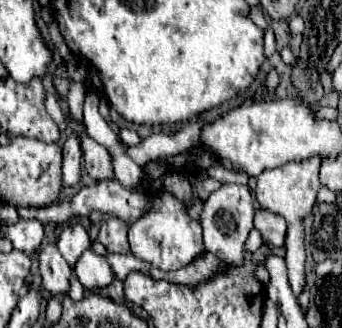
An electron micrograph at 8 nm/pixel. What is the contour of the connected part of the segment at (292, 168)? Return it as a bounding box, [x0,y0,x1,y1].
[255,155,321,295]

